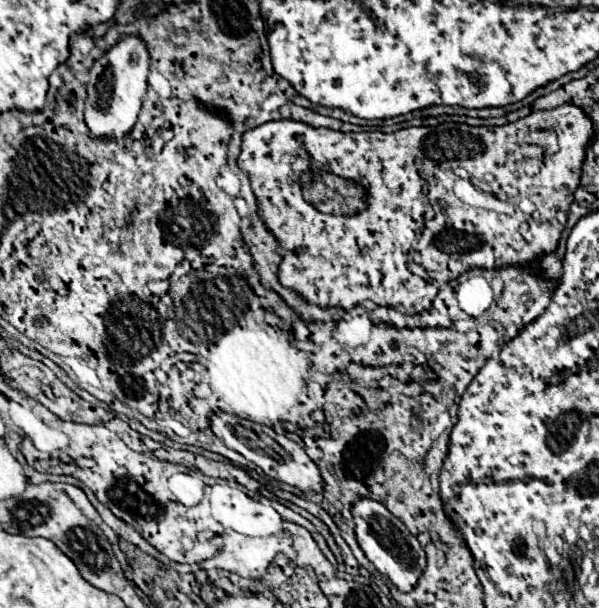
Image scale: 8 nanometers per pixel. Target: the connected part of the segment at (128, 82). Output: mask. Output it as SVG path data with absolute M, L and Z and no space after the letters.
M123 36L117 46L103 54L103 58L95 60L89 70L87 82L87 100L85 100L85 124L93 138L115 140L119 142L137 122L137 114L141 110L141 102L147 90L147 74L149 74L149 52L141 38Z

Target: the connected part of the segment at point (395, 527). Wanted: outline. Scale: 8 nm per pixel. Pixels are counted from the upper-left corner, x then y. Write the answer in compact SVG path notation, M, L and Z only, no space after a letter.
M363 498L357 504L353 504L353 518L357 542L363 548L365 556L397 590L411 592L427 568L427 558L417 538L407 530L407 526L399 518L395 518L381 502L375 500Z

